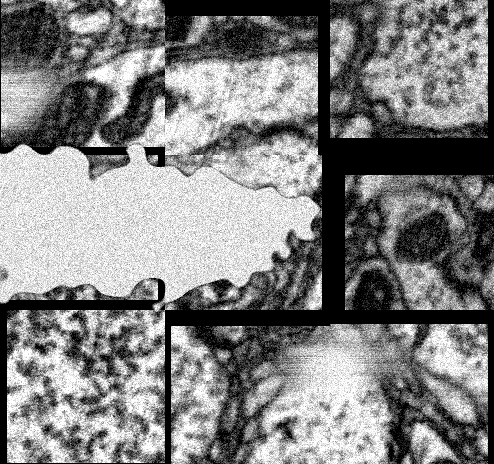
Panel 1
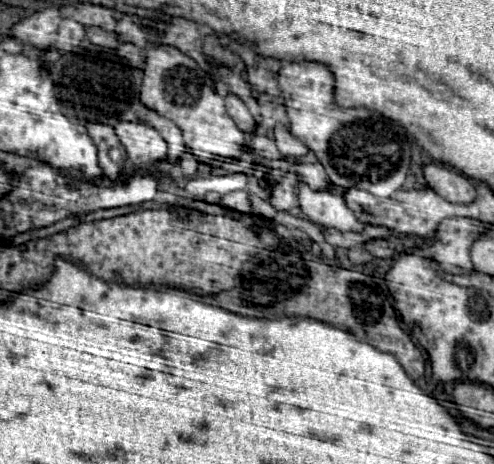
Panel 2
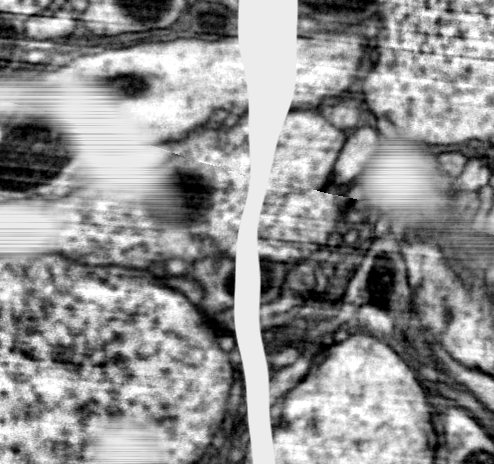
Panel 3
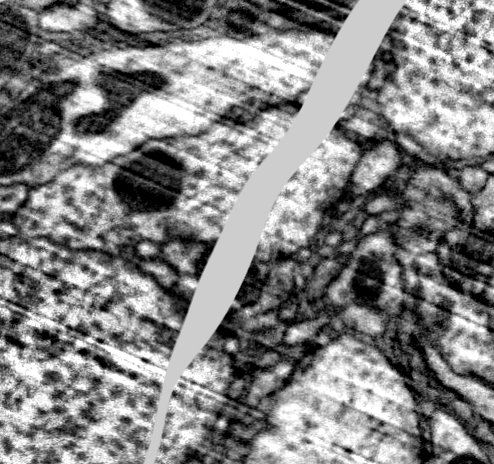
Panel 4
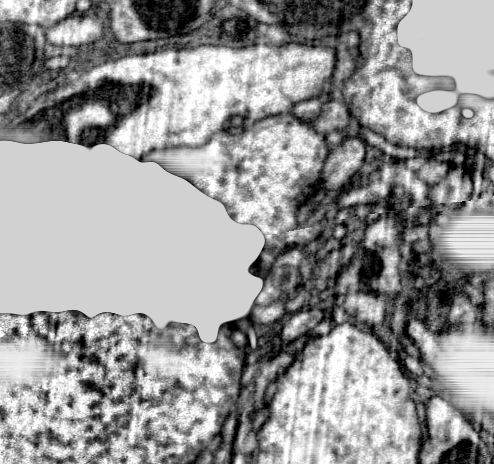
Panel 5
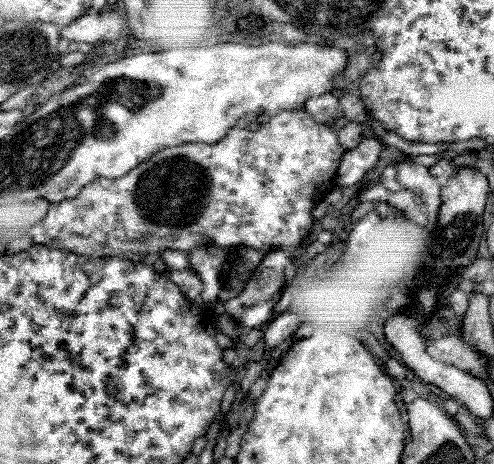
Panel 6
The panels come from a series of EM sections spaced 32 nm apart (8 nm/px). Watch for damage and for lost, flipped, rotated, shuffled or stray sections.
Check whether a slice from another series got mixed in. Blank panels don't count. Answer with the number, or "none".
2

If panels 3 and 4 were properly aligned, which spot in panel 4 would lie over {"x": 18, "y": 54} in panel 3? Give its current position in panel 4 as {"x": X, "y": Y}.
{"x": 33, "y": 46}

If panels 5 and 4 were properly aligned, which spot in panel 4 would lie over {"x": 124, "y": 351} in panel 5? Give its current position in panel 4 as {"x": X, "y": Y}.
{"x": 89, "y": 345}

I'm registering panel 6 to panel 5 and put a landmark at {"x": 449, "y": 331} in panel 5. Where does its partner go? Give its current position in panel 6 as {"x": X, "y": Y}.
{"x": 433, "y": 334}

